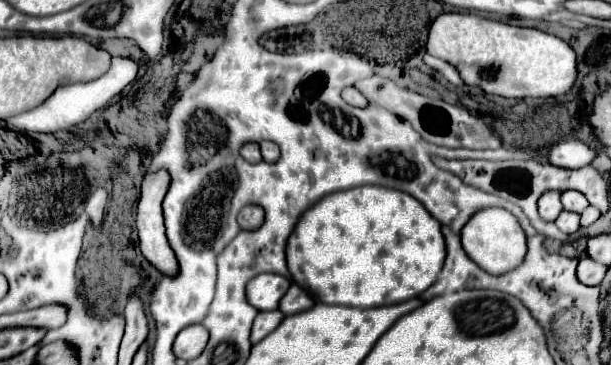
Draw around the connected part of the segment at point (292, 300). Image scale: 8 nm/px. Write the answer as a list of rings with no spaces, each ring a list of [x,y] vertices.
[[[291,285],[291,289],[283,295],[283,301],[279,303],[279,309],[283,315],[295,315],[301,311],[307,311],[313,307],[313,299],[307,291],[303,291],[299,285]]]

